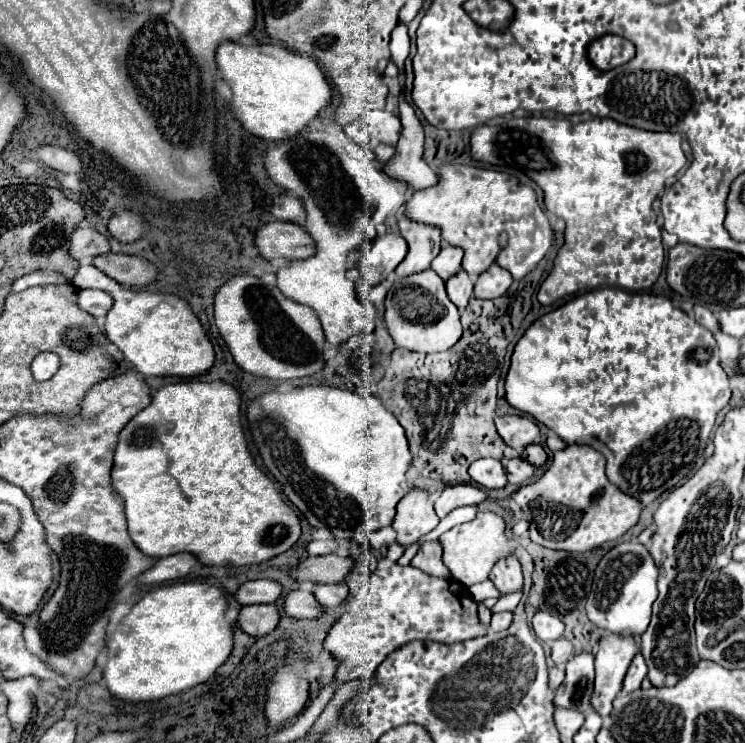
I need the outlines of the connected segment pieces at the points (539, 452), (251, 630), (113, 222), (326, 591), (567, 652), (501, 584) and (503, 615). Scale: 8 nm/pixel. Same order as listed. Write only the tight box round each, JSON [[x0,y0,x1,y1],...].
[[521,444,547,466],[237,604,279,638],[107,212,145,242],[311,584,347,608],[551,638,573,668],[489,556,523,594],[491,612,513,632]]

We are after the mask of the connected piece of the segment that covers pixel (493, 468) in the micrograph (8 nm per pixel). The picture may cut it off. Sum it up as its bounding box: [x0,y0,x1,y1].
[469,458,507,490]

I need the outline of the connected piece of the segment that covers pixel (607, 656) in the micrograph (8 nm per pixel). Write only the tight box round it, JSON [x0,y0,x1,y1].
[589,636,637,718]

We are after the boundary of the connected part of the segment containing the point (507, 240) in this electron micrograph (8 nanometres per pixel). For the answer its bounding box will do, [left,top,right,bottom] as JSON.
[405,164,553,280]

